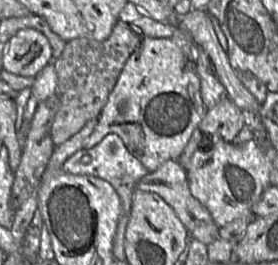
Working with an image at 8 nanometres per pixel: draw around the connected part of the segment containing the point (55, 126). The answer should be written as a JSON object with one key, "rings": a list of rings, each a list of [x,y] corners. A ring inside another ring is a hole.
{"rings":[[[120,20],[105,40],[77,37],[66,41],[61,55],[52,62],[57,74],[57,95],[60,101],[50,131],[55,146],[75,135],[87,121],[98,118],[121,70],[140,41],[141,36]]]}

